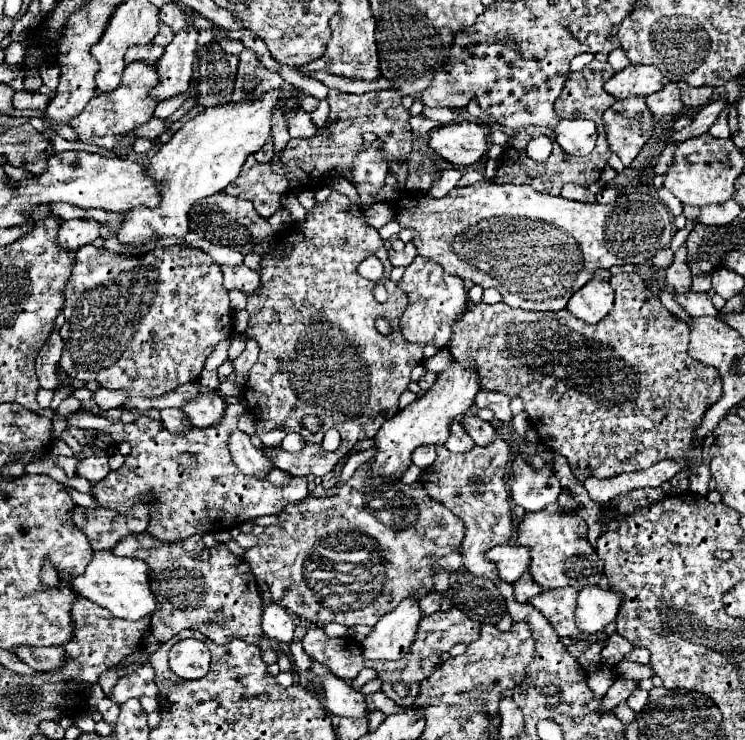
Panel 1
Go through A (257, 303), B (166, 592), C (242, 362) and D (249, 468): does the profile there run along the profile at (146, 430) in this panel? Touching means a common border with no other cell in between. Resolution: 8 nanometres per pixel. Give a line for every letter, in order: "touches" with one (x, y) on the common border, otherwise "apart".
A: touches (298, 476)
B: touches (170, 542)
C: apart
D: touches (236, 463)

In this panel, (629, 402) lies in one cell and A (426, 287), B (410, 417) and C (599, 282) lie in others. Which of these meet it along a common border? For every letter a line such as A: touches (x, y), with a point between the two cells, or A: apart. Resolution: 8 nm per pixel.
A: touches (455, 323)
B: touches (472, 370)
C: touches (600, 319)

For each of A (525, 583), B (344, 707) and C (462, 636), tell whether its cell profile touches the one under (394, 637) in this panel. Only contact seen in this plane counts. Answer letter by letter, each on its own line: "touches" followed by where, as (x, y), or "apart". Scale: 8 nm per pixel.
A: apart
B: apart
C: touches (408, 649)

